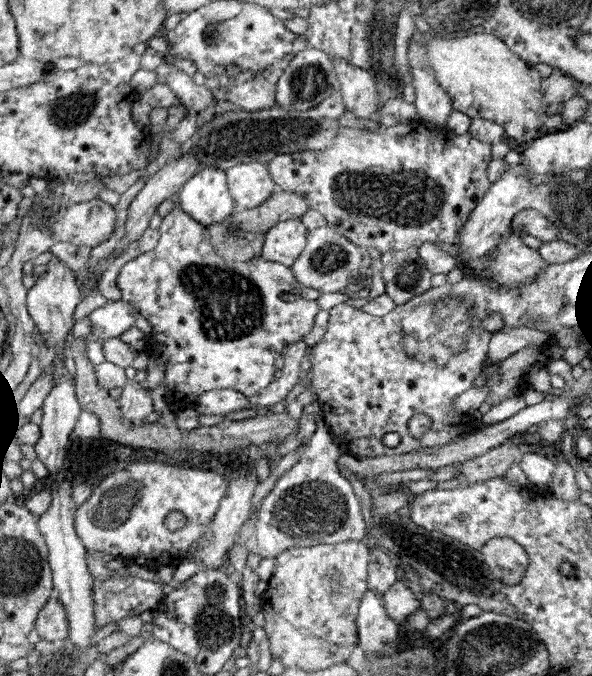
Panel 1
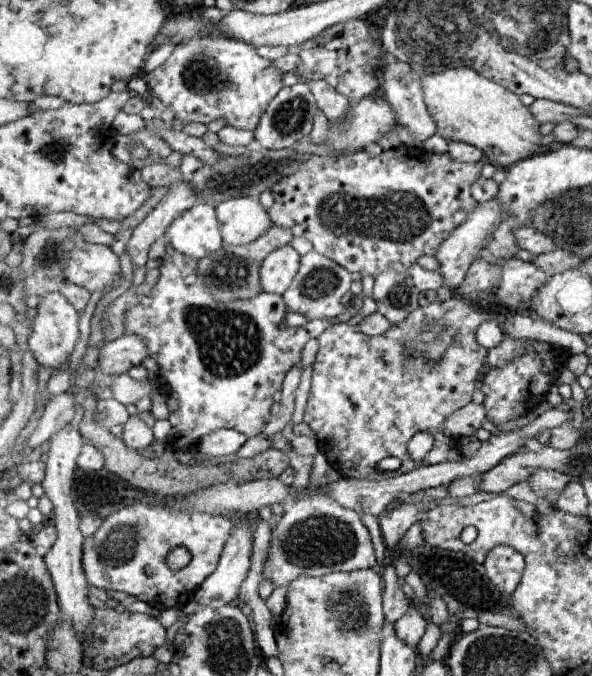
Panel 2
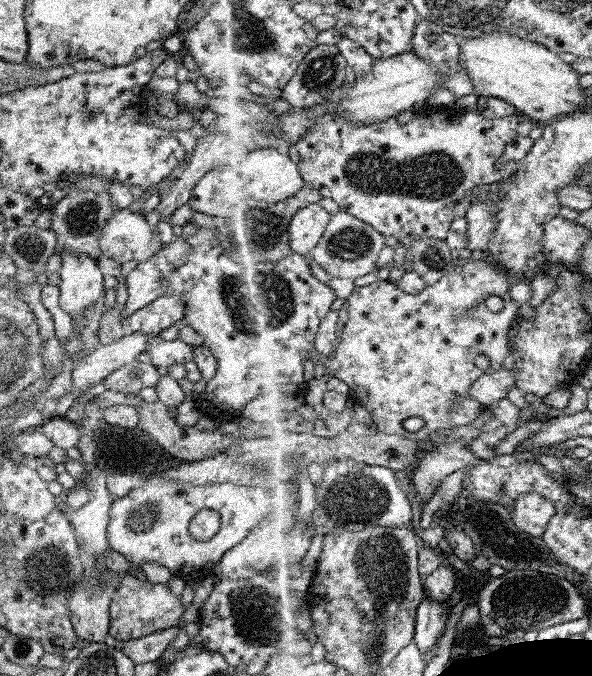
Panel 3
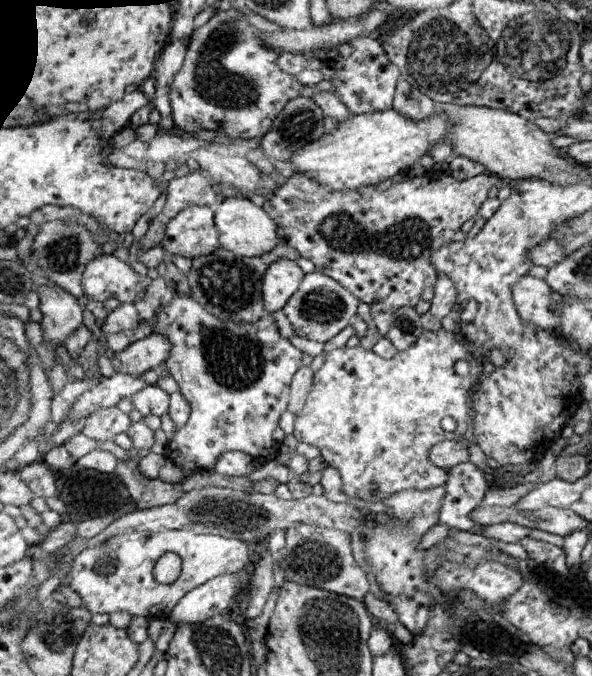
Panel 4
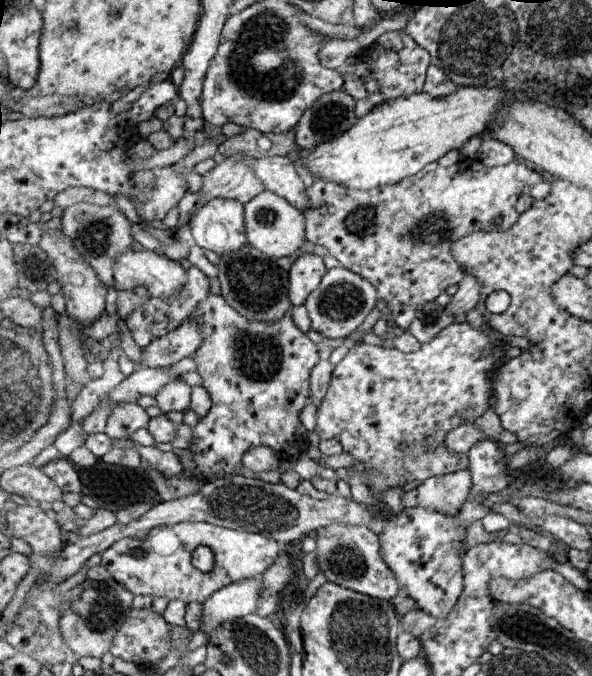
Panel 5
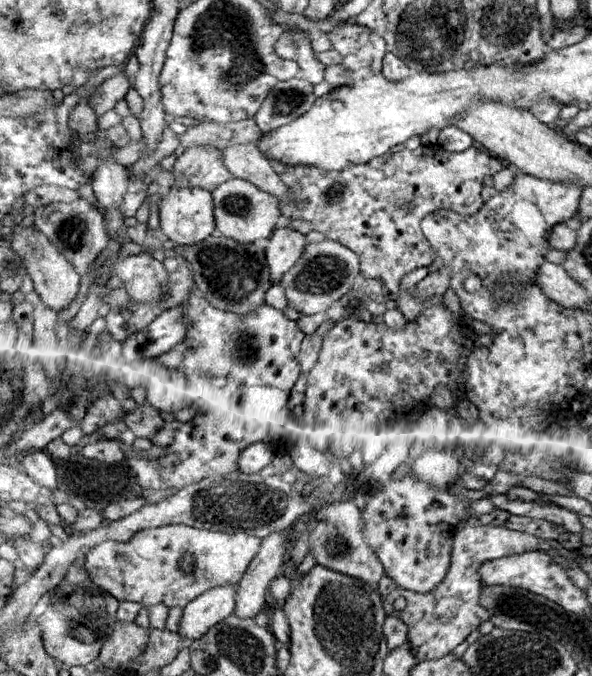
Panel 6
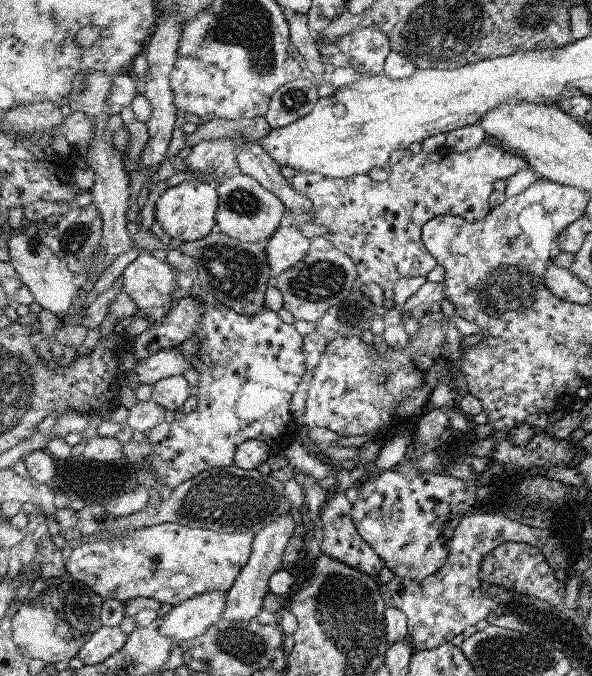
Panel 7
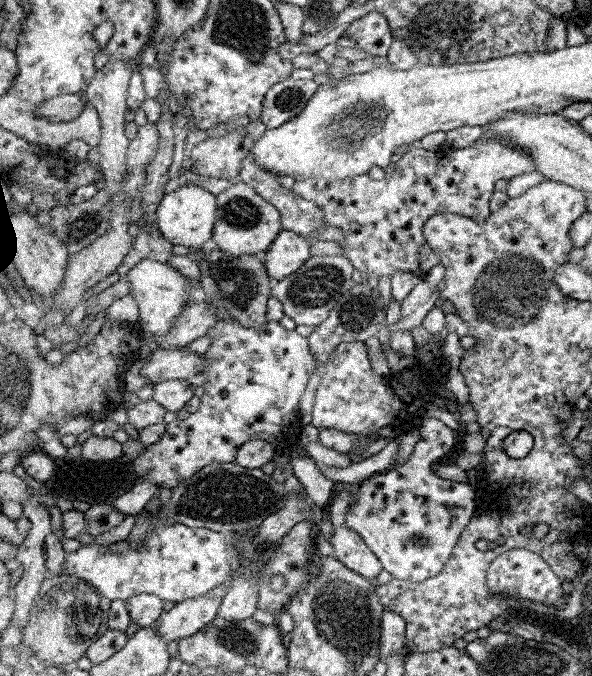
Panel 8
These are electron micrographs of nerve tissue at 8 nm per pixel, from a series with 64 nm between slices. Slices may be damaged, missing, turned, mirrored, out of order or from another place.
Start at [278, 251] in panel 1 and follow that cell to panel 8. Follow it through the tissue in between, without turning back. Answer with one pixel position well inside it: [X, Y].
[291, 250]

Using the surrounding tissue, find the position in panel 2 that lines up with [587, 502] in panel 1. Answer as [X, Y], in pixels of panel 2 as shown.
[590, 509]

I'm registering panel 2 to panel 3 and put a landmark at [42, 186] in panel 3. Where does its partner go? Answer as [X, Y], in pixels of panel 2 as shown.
[13, 219]

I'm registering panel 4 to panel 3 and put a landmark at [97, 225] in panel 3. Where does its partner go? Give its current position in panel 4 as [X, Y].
[73, 263]

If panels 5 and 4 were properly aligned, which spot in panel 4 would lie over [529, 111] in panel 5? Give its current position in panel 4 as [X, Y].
[502, 124]

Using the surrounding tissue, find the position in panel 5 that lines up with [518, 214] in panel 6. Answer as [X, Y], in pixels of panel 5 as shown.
[557, 228]

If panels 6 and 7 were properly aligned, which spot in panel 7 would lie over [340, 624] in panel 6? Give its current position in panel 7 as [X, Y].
[344, 612]

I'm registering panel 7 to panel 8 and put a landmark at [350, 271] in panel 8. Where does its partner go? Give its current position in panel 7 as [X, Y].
[351, 270]

